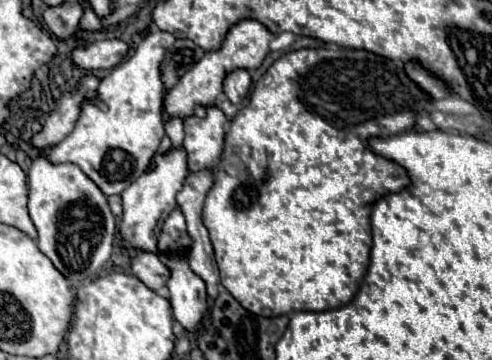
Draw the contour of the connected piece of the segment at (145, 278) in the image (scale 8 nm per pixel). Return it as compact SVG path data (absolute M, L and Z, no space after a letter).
M136 252L132 256L132 274L138 276L148 288L160 290L170 278L170 268L152 252Z

